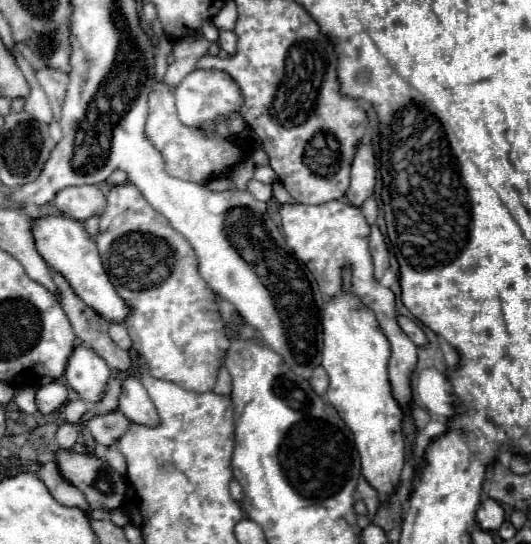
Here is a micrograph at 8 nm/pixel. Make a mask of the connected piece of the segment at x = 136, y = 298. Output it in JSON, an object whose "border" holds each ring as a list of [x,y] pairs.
{"border":[[[133,184],[113,186],[107,200],[109,206],[105,210],[105,216],[101,216],[97,248],[111,284],[131,308],[131,316],[125,326],[133,340],[133,350],[139,352],[139,356],[145,360],[153,378],[175,382],[185,390],[213,390],[223,356],[229,350],[229,338],[225,334],[225,320],[219,314],[217,296],[199,274],[193,248],[175,228],[171,228],[165,216],[161,216],[161,212],[157,212],[141,196],[141,192]]]}

